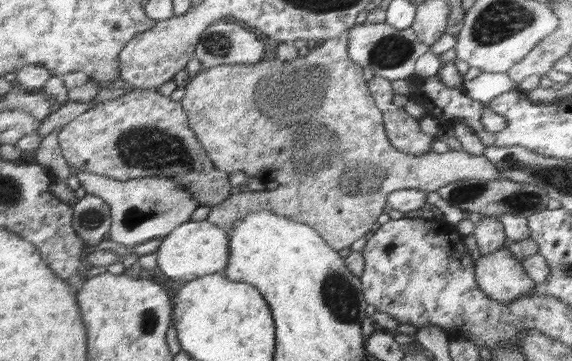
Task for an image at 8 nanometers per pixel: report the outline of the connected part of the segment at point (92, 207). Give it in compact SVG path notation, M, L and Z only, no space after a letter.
M86 194L74 205L74 228L84 243L97 246L111 228L110 206L94 194Z

